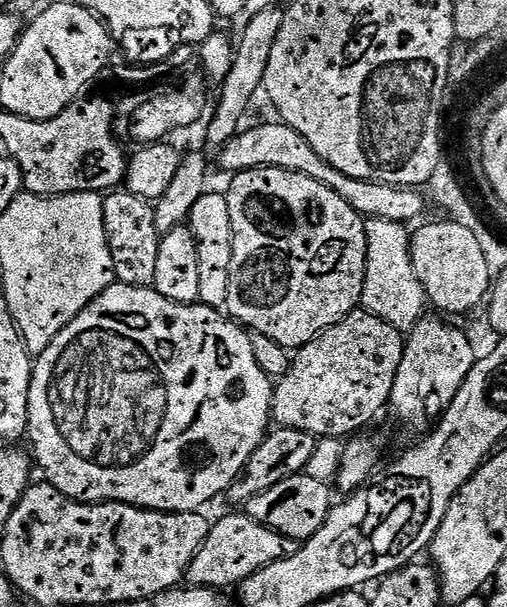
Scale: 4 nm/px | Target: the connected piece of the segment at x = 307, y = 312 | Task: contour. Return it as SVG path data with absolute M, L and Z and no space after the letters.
M244 169L227 188L233 250L227 313L246 330L275 339L284 349L302 349L327 327L339 323L361 305L367 235L365 221L331 187L302 173L282 169Z

